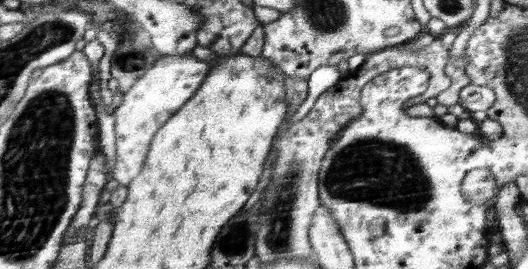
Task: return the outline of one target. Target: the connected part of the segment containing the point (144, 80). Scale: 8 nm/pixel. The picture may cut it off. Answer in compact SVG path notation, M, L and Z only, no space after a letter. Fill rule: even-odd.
M174 55L158 59L150 69L126 91L122 103L113 111L116 132L116 164L110 175L120 185L128 185L142 169L150 139L174 111L178 111L200 87L208 73L208 63L192 55Z

